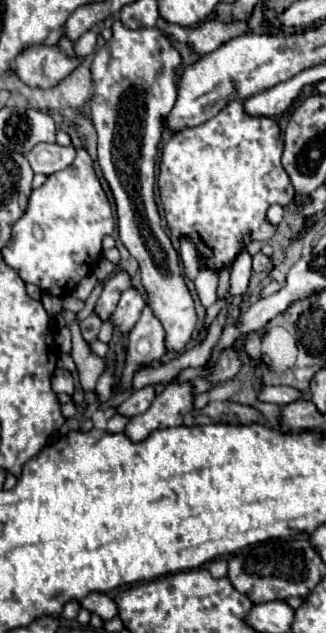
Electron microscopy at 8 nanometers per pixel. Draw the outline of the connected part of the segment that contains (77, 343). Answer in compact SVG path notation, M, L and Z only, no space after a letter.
M71 322L69 330L71 330L71 336L73 336L71 358L73 358L73 362L77 364L79 382L81 382L84 391L93 392L95 390L95 384L97 384L97 380L99 380L99 376L105 372L105 360L91 352L89 344L81 338L79 324L77 324L77 322Z

